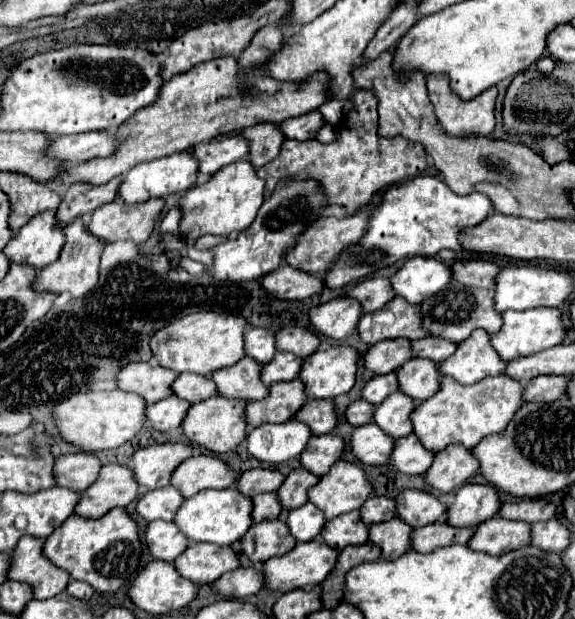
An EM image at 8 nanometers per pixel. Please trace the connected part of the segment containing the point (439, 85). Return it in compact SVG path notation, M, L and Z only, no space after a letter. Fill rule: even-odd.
M427 77L427 91L429 91L429 99L435 107L435 117L441 125L441 129L445 133L449 133L451 137L477 137L477 135L489 135L495 127L495 99L497 99L497 89L487 89L485 93L481 93L481 97L475 97L473 101L457 101L457 97L453 97L449 93L449 83L445 81L445 77Z

